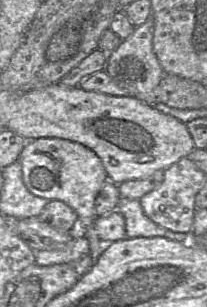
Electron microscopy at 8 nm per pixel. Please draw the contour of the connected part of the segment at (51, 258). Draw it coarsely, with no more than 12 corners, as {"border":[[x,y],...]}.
{"border":[[79,230],[61,249],[35,251],[42,266],[74,262],[81,276],[94,265]]}

